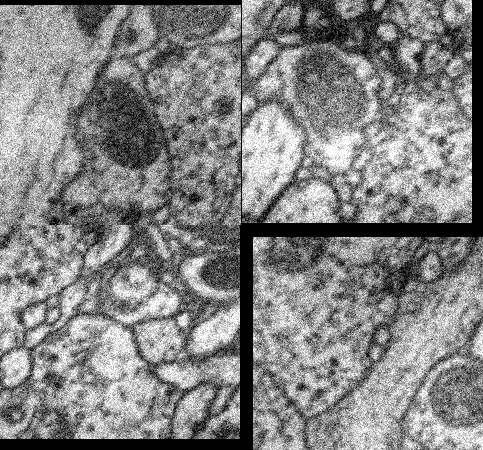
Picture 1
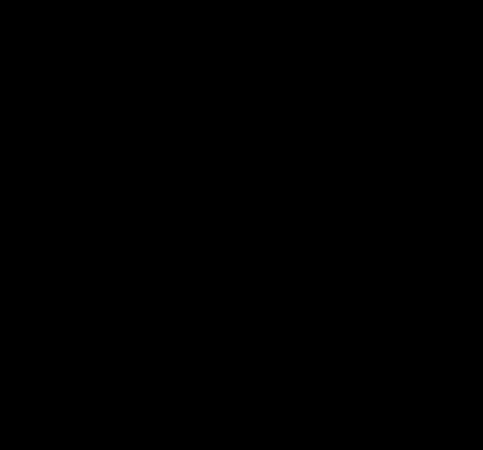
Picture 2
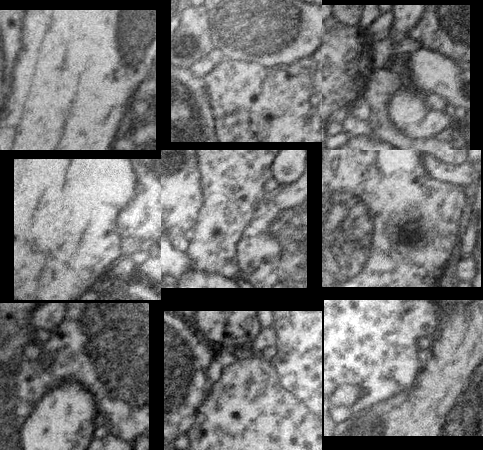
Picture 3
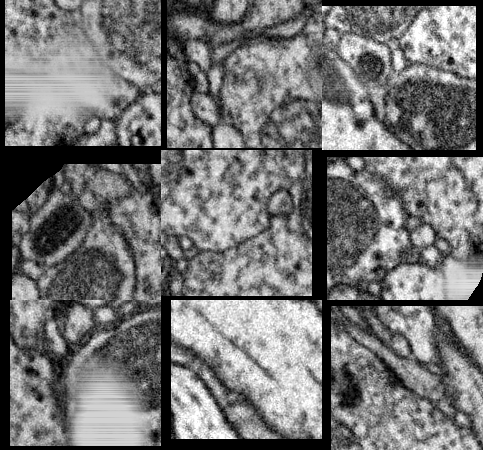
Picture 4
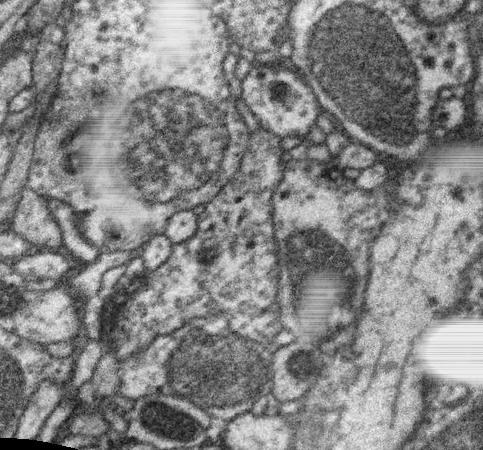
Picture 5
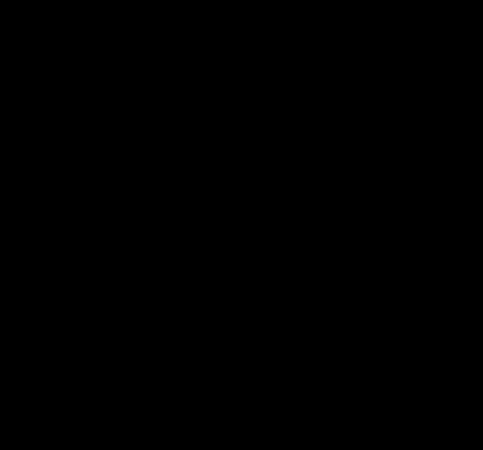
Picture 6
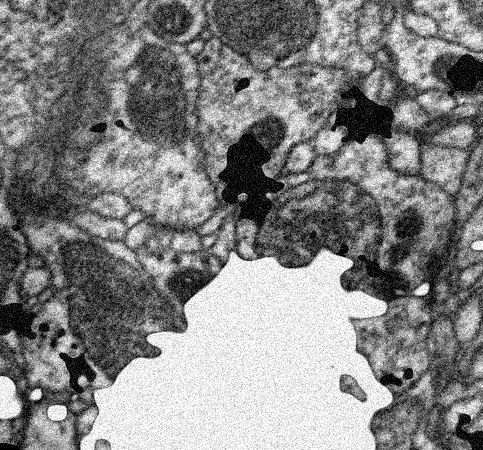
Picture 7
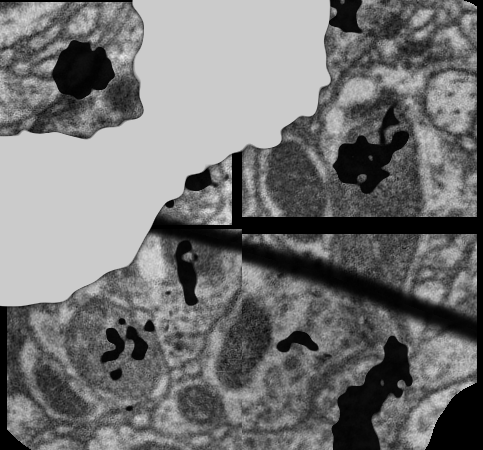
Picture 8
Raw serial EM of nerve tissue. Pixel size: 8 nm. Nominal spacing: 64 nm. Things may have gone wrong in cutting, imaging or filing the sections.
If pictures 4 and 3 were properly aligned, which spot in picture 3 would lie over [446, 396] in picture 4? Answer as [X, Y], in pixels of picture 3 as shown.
[449, 330]

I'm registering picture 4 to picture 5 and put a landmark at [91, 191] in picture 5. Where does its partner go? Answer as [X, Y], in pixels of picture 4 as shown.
[290, 70]

